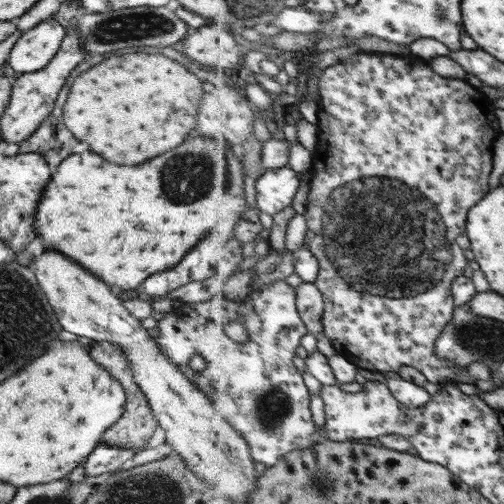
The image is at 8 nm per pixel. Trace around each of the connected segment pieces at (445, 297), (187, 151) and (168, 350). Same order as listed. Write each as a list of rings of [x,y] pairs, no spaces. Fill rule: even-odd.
[[[355,51],[349,58],[339,61],[335,65],[330,65],[322,71],[319,79],[319,101],[321,104],[321,113],[319,115],[318,128],[320,130],[320,144],[316,147],[316,150],[312,154],[312,167],[310,169],[311,180],[309,182],[310,192],[308,193],[308,204],[306,205],[306,210],[304,212],[304,215],[307,217],[309,232],[307,232],[307,238],[305,238],[306,242],[304,246],[307,246],[307,248],[313,252],[313,254],[317,257],[317,260],[320,262],[320,274],[314,284],[320,288],[321,292],[323,292],[323,296],[325,296],[325,314],[322,318],[325,328],[324,334],[329,338],[337,354],[347,357],[347,360],[350,360],[353,364],[355,364],[355,366],[358,366],[359,369],[376,371],[379,373],[396,372],[399,374],[403,367],[415,367],[417,370],[423,372],[431,383],[444,384],[445,382],[450,381],[453,381],[454,383],[469,383],[475,382],[475,377],[471,375],[470,368],[457,363],[453,364],[453,361],[440,357],[437,353],[436,340],[442,335],[443,330],[447,328],[447,324],[451,324],[454,319],[455,293],[452,285],[455,283],[455,280],[463,274],[463,272],[467,272],[467,252],[459,248],[459,244],[455,242],[455,238],[467,232],[467,228],[465,228],[465,226],[467,226],[467,214],[469,214],[469,210],[471,210],[471,208],[473,208],[479,200],[483,200],[483,196],[489,192],[489,178],[491,178],[491,172],[493,172],[494,147],[502,133],[501,126],[499,126],[499,120],[497,120],[497,114],[495,114],[493,100],[491,100],[494,96],[485,96],[483,92],[479,92],[479,90],[485,90],[485,88],[473,88],[474,85],[472,85],[469,81],[463,82],[463,80],[451,80],[451,78],[441,78],[441,76],[437,76],[437,74],[433,72],[431,65],[427,64],[427,62],[429,61],[411,54],[400,58],[397,55],[386,55],[383,53],[371,54],[369,52]]]
[[[189,136],[181,146],[177,146],[175,150],[169,150],[161,156],[155,156],[153,160],[147,160],[143,164],[137,166],[119,166],[115,168],[113,164],[105,162],[103,158],[91,154],[91,152],[81,152],[81,154],[71,154],[67,156],[55,170],[55,174],[49,178],[49,182],[43,188],[43,196],[39,198],[39,204],[35,206],[35,220],[31,224],[31,228],[35,228],[35,234],[41,238],[43,242],[43,250],[51,250],[51,252],[59,252],[63,256],[67,256],[69,260],[75,260],[75,264],[79,264],[83,270],[91,272],[95,278],[103,280],[105,284],[109,282],[109,286],[119,286],[122,290],[133,290],[135,286],[139,286],[149,274],[153,272],[161,272],[167,270],[171,266],[175,266],[183,254],[193,248],[201,239],[209,235],[213,228],[217,228],[217,224],[225,224],[231,228],[238,224],[239,219],[242,218],[243,212],[249,208],[251,198],[251,180],[245,174],[245,167],[243,167],[242,159],[239,149],[234,149],[229,142],[215,142],[208,139],[195,138]]]
[[[277,280],[274,284],[269,284],[259,291],[253,291],[247,300],[243,303],[237,303],[225,298],[221,293],[216,293],[214,289],[203,291],[195,302],[183,303],[179,309],[175,309],[173,314],[165,314],[165,316],[156,321],[157,330],[159,335],[154,338],[154,341],[158,344],[159,351],[161,351],[171,363],[177,365],[179,371],[183,373],[203,394],[211,401],[211,406],[214,408],[215,413],[221,416],[226,413],[227,421],[229,421],[250,444],[250,451],[254,460],[263,463],[266,467],[273,467],[283,459],[283,457],[290,452],[296,450],[303,450],[314,446],[315,441],[318,440],[316,436],[317,424],[313,420],[313,414],[311,414],[311,408],[309,408],[309,402],[311,402],[311,394],[307,384],[303,382],[303,374],[299,372],[299,367],[295,365],[295,354],[301,346],[301,338],[308,333],[307,325],[302,319],[302,315],[298,310],[298,290],[283,280]],[[233,320],[243,320],[245,322],[245,328],[249,332],[249,341],[245,343],[239,343],[238,340],[232,339],[230,333],[227,332],[227,325]]]

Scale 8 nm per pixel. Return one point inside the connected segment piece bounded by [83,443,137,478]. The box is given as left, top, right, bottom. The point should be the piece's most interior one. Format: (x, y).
(104, 459)

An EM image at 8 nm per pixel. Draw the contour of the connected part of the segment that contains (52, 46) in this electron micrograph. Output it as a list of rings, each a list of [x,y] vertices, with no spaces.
[[[52,18],[37,23],[13,43],[7,64],[19,74],[38,71],[59,50],[65,32],[66,29]]]

